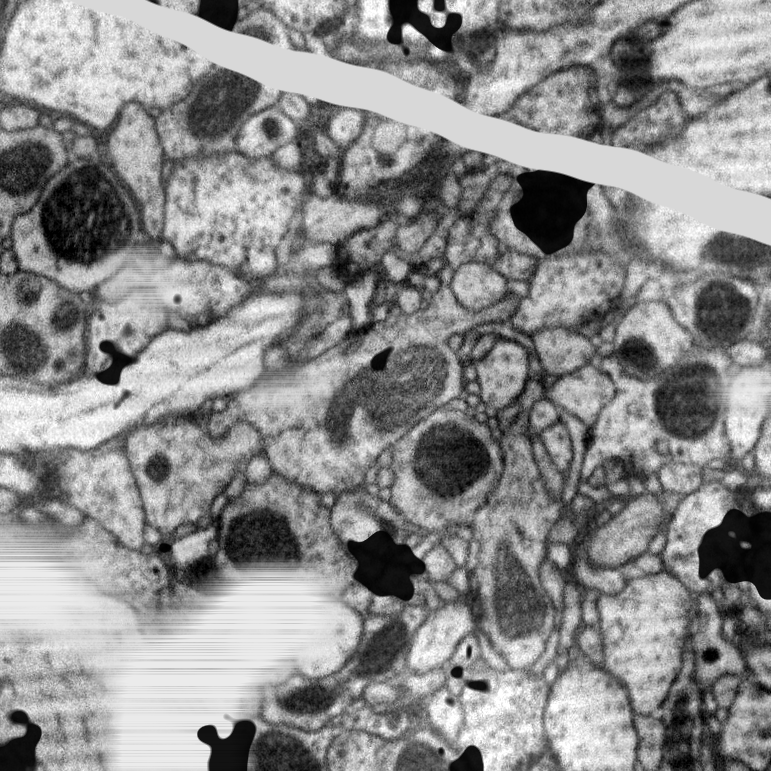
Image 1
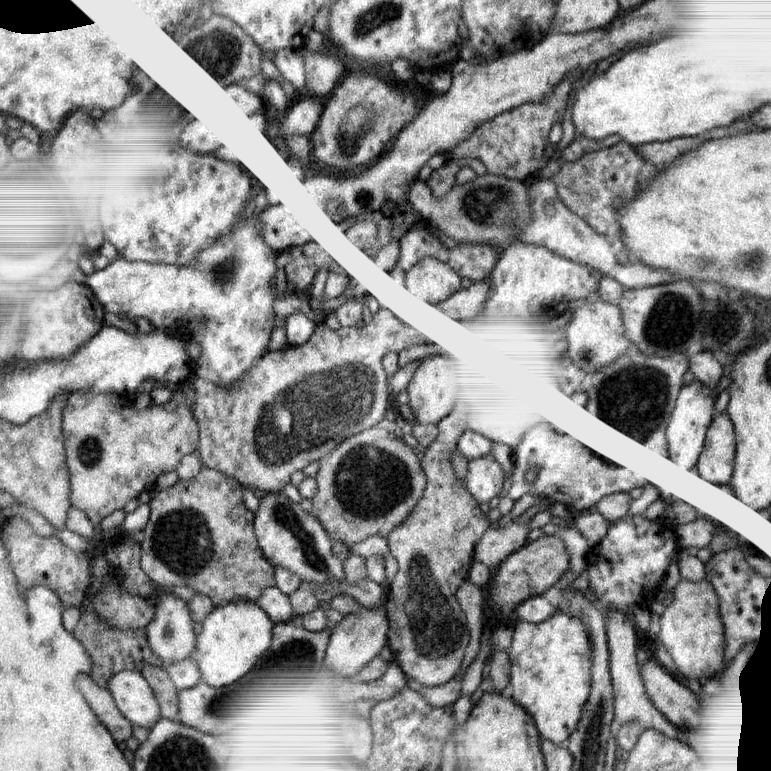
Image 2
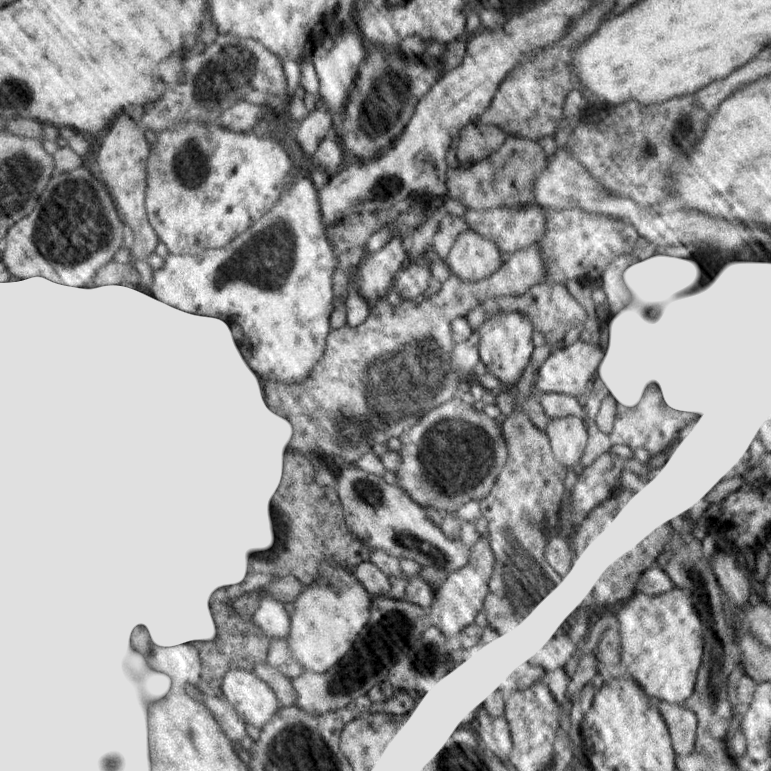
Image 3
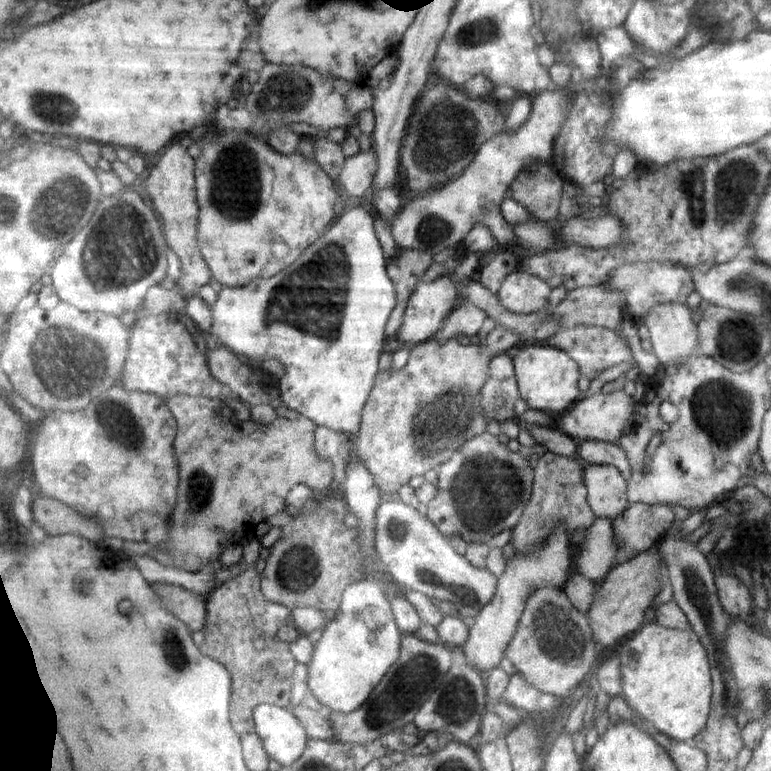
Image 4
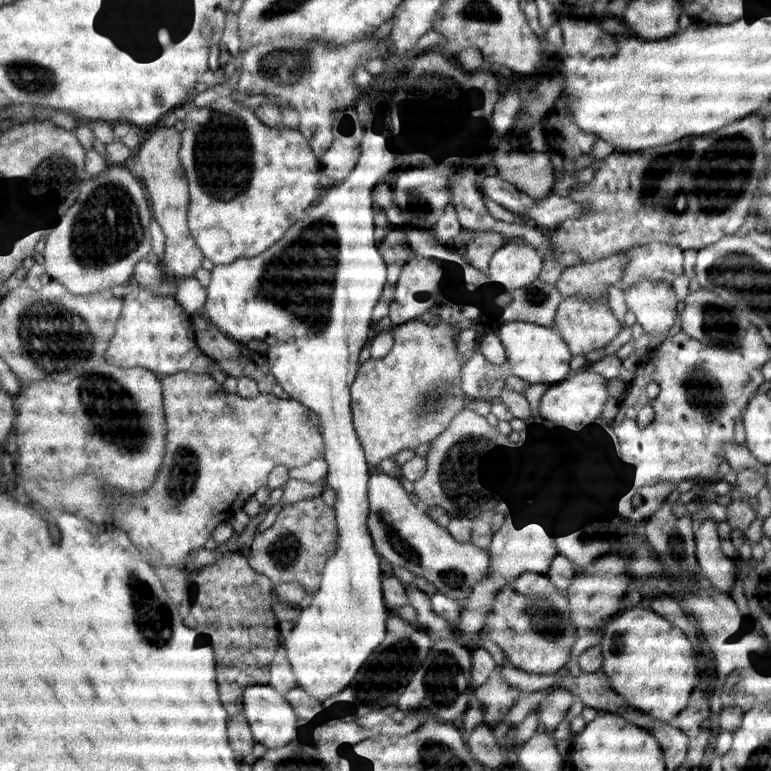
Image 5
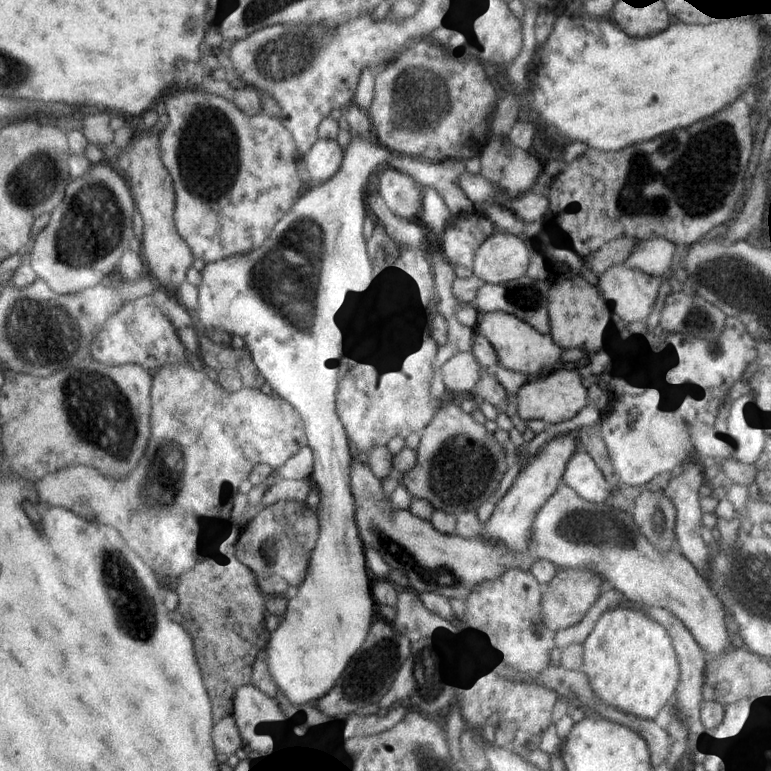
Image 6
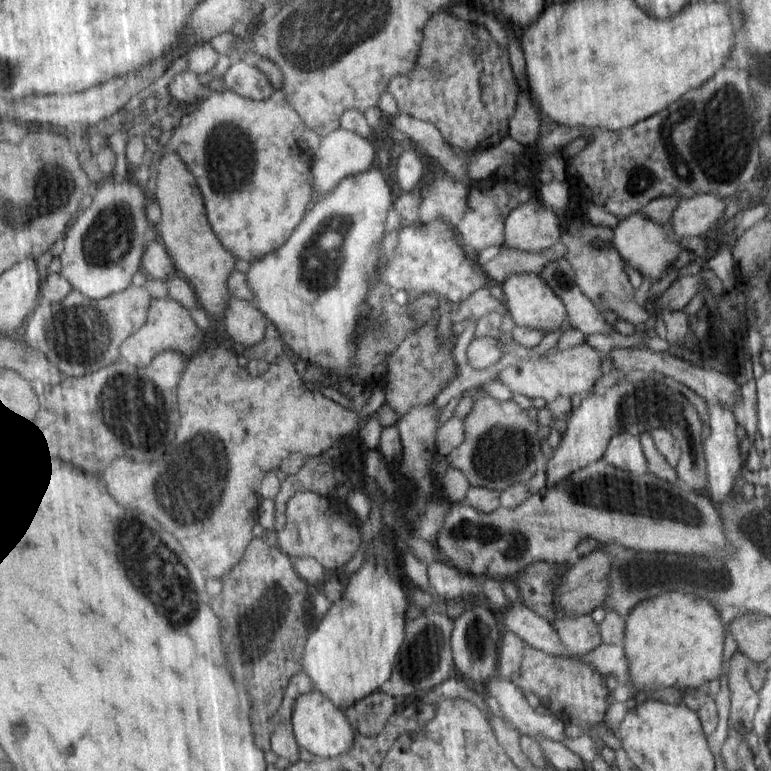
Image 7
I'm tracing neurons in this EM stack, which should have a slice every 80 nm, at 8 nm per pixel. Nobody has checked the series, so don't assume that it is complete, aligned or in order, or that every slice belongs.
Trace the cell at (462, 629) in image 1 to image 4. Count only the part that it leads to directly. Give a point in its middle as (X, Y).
(493, 629)

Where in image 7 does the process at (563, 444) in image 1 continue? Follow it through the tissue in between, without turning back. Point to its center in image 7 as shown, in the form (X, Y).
(624, 450)

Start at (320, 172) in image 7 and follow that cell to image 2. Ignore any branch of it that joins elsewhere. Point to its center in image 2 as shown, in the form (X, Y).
(303, 118)

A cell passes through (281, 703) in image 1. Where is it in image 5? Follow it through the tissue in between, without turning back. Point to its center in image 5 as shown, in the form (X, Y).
(385, 674)

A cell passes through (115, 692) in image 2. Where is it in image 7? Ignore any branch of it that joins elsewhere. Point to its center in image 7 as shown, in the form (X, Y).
(322, 729)

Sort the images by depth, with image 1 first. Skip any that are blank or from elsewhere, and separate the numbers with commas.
1, 2, 3, 4, 5, 6, 7

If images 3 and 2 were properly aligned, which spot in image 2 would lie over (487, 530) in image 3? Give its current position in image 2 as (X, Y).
(391, 561)

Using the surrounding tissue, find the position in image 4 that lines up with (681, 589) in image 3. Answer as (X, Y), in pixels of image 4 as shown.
(692, 621)

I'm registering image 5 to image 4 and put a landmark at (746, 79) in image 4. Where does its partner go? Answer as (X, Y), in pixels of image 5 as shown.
(738, 61)

